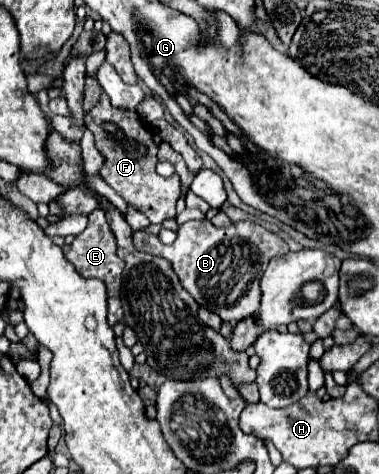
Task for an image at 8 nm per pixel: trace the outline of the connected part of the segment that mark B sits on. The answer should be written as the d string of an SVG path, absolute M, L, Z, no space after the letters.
M188 220L178 228L178 238L172 246L164 246L158 236L144 230L134 232L134 246L140 252L166 258L178 274L186 292L200 304L222 318L236 324L242 318L258 312L262 290L260 278L270 258L286 254L288 244L274 232L254 222L234 222L228 228L216 228L210 220Z

